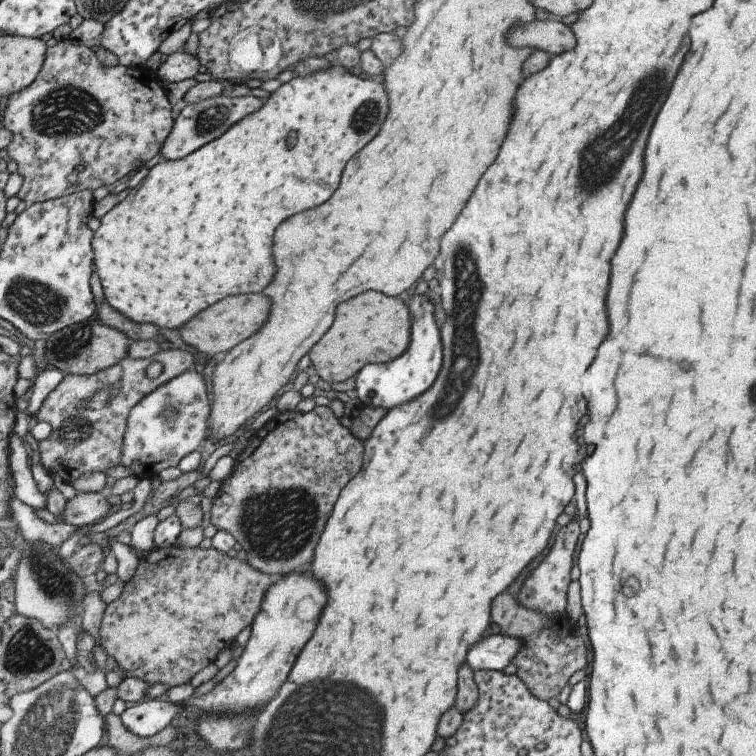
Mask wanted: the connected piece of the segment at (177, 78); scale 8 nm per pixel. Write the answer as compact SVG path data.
M178 50L171 54L166 62L162 63L157 70L157 78L164 86L170 82L180 82L191 79L198 74L200 68L198 58L183 50Z

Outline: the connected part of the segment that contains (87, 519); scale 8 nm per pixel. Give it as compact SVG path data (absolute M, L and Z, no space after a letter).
M80 493L67 501L64 518L69 524L84 526L104 520L114 508L106 499L106 493Z

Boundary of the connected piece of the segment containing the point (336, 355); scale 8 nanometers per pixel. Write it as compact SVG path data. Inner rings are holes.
M374 290L362 292L340 304L332 328L310 350L312 366L320 380L333 383L352 378L368 363L389 363L408 348L410 325L410 311L400 298L390 298Z

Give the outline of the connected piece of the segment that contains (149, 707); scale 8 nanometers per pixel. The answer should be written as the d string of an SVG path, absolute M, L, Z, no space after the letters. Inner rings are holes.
M146 700L130 706L121 714L123 725L136 736L154 736L170 724L174 716L184 714L186 705L166 700Z

